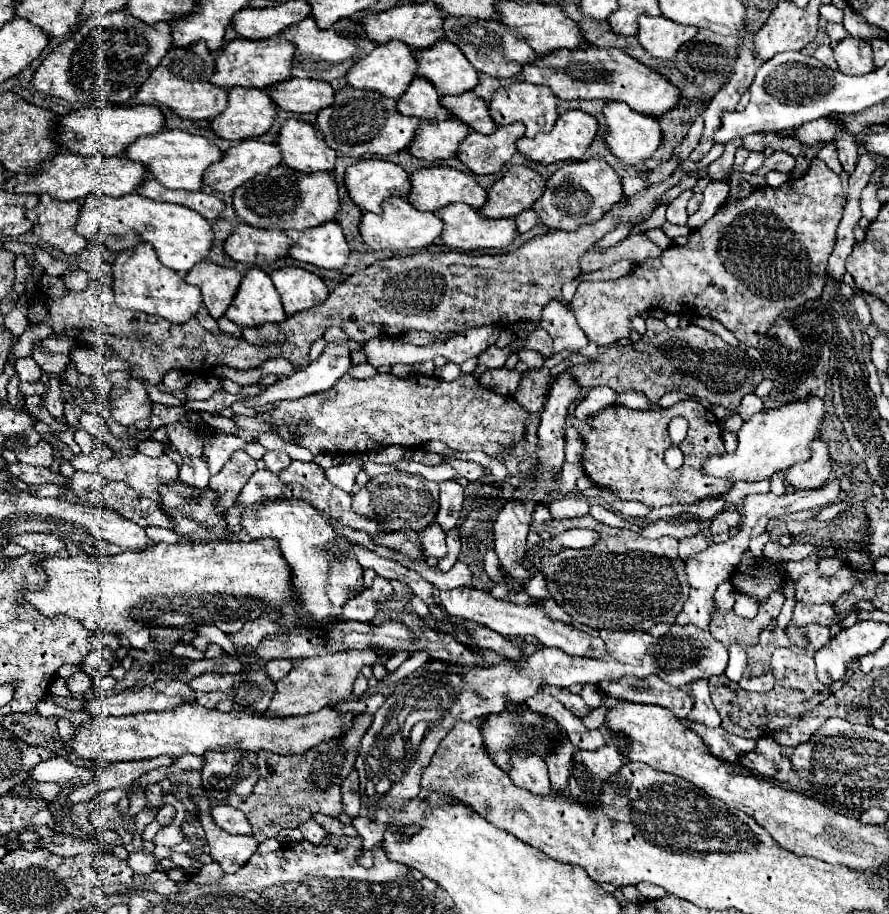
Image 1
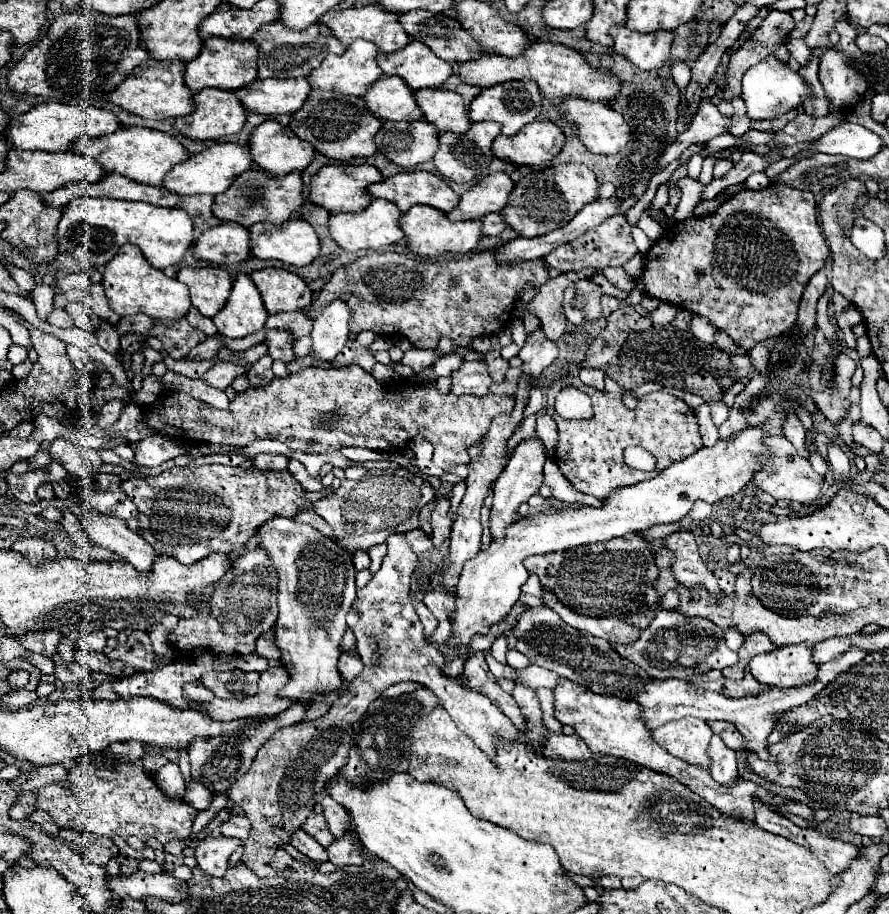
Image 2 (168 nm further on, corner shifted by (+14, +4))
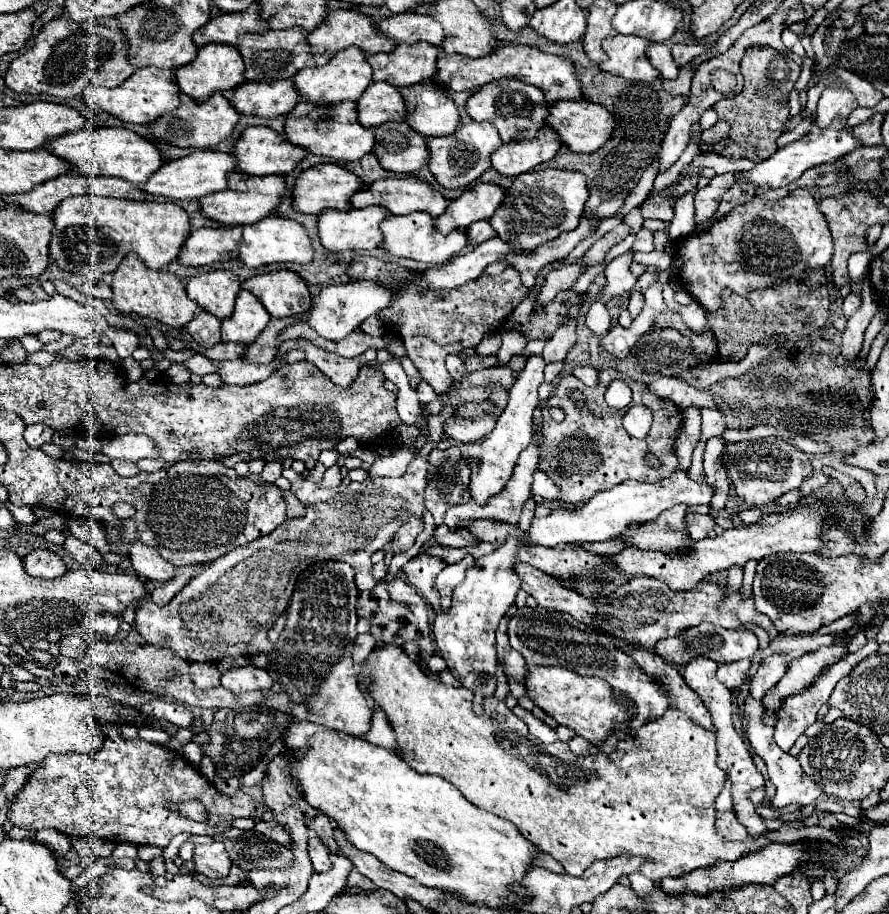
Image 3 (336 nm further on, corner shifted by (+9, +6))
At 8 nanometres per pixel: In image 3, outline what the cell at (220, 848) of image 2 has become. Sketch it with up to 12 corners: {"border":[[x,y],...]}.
{"border":[[225,844],[195,846],[195,872],[225,878],[231,868]]}

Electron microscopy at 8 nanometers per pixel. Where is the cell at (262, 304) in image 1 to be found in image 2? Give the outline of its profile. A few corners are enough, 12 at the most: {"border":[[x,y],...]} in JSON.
{"border":[[238,274],[218,334],[244,338],[264,328],[268,312],[248,274]]}

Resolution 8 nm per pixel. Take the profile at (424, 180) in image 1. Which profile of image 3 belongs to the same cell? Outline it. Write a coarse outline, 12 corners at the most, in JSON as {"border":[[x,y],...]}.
{"border":[[385,178],[351,196],[353,208],[441,216],[449,204],[421,178]]}

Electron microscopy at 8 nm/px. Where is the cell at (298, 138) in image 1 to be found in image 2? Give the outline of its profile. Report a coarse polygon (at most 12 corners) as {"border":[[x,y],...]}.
{"border":[[276,120],[250,134],[252,162],[274,176],[304,170],[316,154]]}

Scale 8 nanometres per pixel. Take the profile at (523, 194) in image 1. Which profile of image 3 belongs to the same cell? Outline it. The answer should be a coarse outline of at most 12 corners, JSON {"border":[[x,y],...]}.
{"border":[[475,184],[451,200],[437,230],[463,230],[491,218],[505,192]]}

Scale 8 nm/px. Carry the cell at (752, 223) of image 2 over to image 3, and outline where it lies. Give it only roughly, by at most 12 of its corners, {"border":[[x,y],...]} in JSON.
{"border":[[809,190],[753,196],[673,244],[707,312],[825,268]]}

